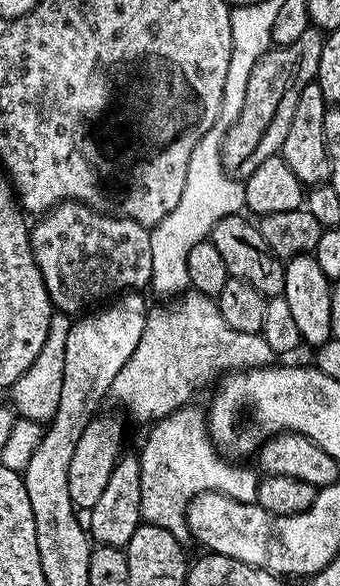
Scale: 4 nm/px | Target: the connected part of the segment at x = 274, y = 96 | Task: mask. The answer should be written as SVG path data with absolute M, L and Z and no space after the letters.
M311 27L296 39L296 43L281 47L271 47L266 54L255 63L254 69L248 78L247 91L244 94L244 107L228 131L227 138L222 145L222 164L227 170L236 171L258 148L270 129L270 124L278 117L278 108L286 97L286 88L290 85L290 77L294 77L303 69L306 75L317 74L322 43L324 37L319 30Z

